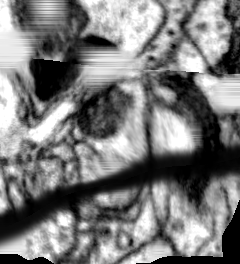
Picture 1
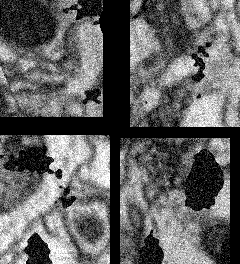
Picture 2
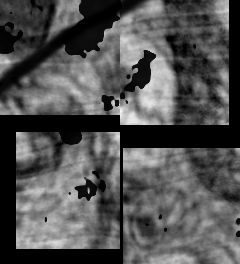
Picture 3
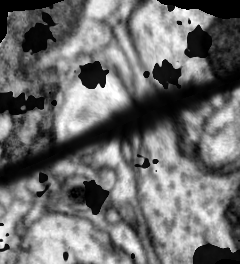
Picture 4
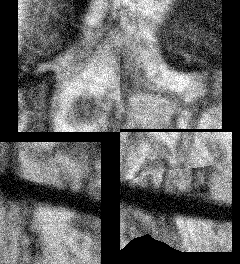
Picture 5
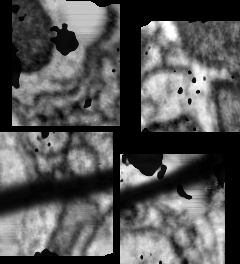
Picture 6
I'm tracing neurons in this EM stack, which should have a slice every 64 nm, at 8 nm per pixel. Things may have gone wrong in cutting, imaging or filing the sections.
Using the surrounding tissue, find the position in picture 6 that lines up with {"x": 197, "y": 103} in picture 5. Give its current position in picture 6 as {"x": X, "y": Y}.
{"x": 17, "y": 105}

